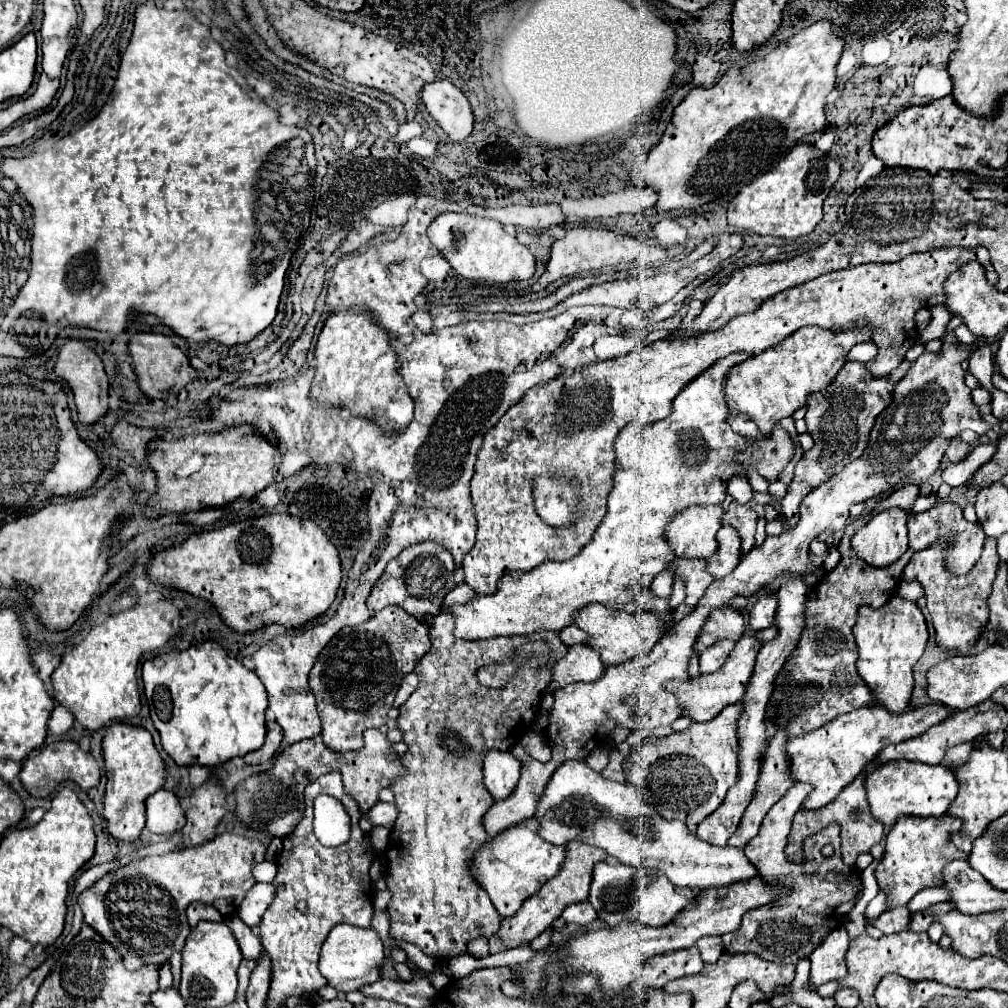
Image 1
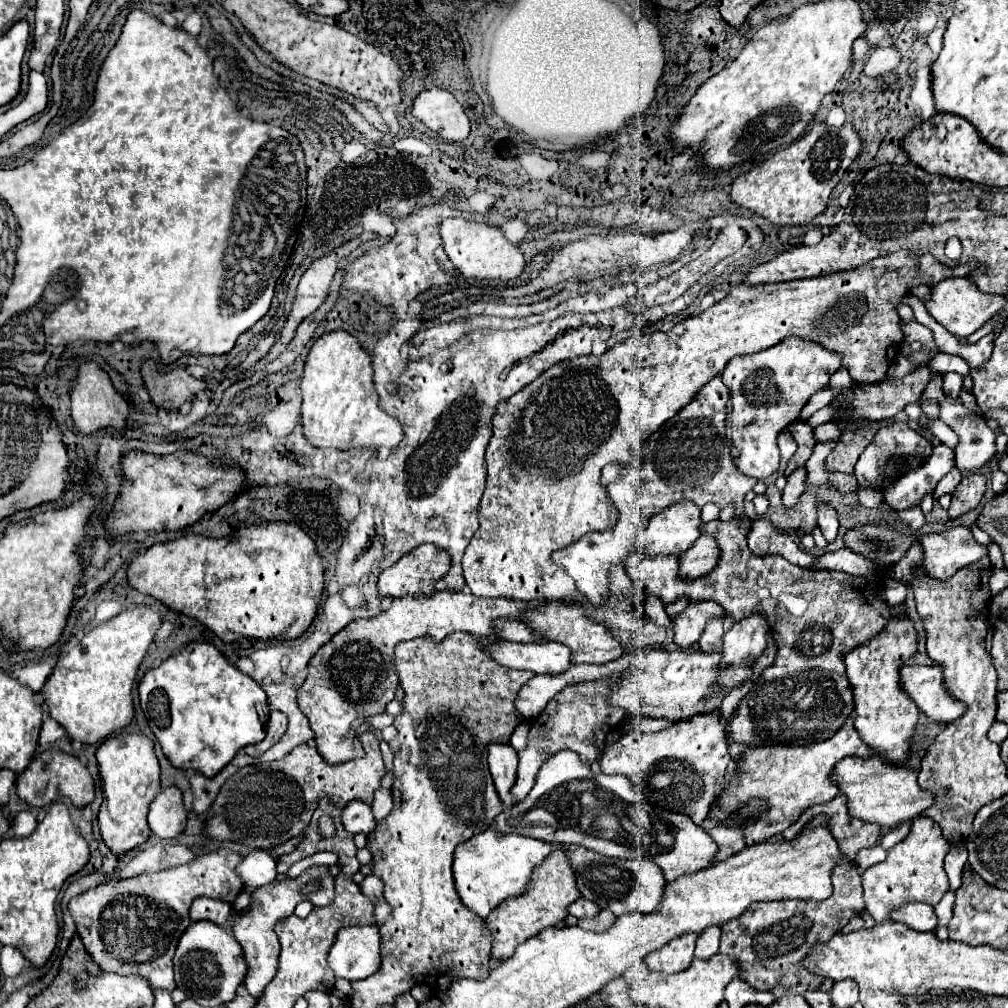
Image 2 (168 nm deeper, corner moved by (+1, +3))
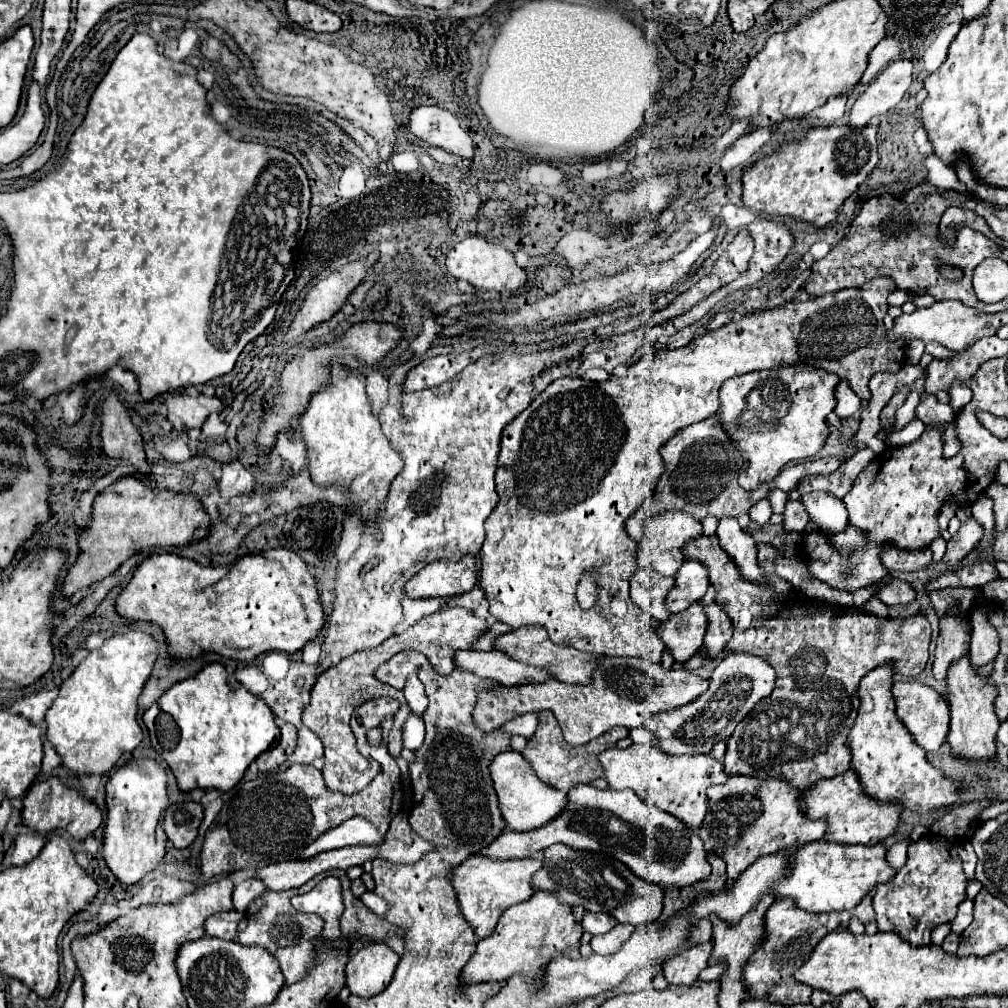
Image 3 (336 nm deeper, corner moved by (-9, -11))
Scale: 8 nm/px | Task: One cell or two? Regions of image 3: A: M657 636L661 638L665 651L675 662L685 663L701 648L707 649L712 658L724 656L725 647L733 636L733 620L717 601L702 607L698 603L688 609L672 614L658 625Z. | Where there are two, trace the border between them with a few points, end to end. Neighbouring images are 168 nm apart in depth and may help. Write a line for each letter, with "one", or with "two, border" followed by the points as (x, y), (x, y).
A: two, border (703, 607), (703, 613), (707, 619), (707, 625), (702, 638), (703, 647)

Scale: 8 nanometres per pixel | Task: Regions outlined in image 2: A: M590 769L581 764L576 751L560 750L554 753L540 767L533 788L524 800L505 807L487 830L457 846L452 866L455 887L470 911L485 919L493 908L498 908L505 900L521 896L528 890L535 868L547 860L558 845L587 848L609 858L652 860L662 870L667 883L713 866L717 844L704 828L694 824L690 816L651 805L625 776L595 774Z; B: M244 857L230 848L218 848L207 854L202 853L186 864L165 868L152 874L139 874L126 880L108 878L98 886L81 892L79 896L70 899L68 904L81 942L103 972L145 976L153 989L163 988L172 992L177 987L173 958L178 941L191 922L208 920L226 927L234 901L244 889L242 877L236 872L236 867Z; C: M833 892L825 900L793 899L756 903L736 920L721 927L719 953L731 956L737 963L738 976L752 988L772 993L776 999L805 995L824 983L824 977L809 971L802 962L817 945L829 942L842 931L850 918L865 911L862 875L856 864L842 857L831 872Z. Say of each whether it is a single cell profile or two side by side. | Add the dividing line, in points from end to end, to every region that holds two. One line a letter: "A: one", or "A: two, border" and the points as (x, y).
A: two, border (494, 824), (500, 832), (528, 835), (548, 841), (555, 846)
B: two, border (232, 905), (228, 901), (214, 897), (196, 897), (188, 909), (188, 916), (191, 921)
C: one

